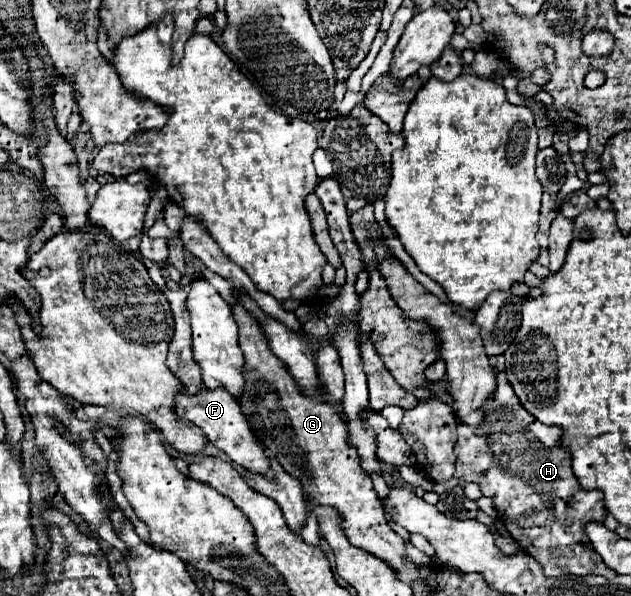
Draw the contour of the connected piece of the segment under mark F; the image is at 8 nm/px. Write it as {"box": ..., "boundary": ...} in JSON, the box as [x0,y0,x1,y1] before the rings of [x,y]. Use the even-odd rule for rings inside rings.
{"box":[175,386,273,478],"boundary":[[[219,386],[215,390],[201,388],[195,394],[189,394],[187,390],[181,390],[181,392],[175,394],[175,406],[177,406],[177,414],[181,418],[187,418],[195,426],[199,426],[205,432],[205,436],[219,450],[223,450],[237,466],[243,466],[245,470],[259,472],[259,474],[265,474],[267,478],[273,478],[273,472],[271,472],[269,462],[267,462],[267,456],[261,450],[261,446],[255,442],[255,438],[251,434],[251,428],[247,426],[247,420],[243,418],[241,410],[239,410],[237,400],[223,386]]]}

